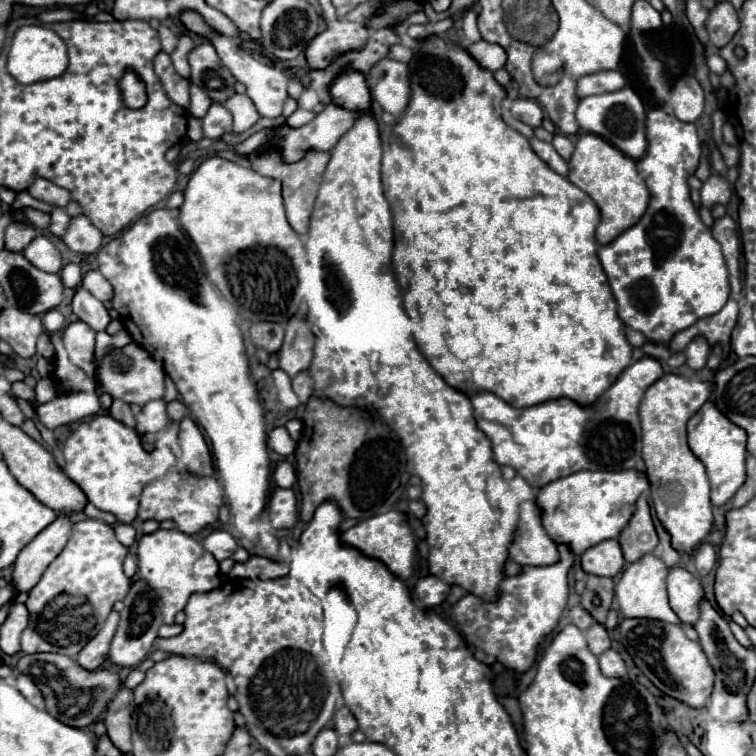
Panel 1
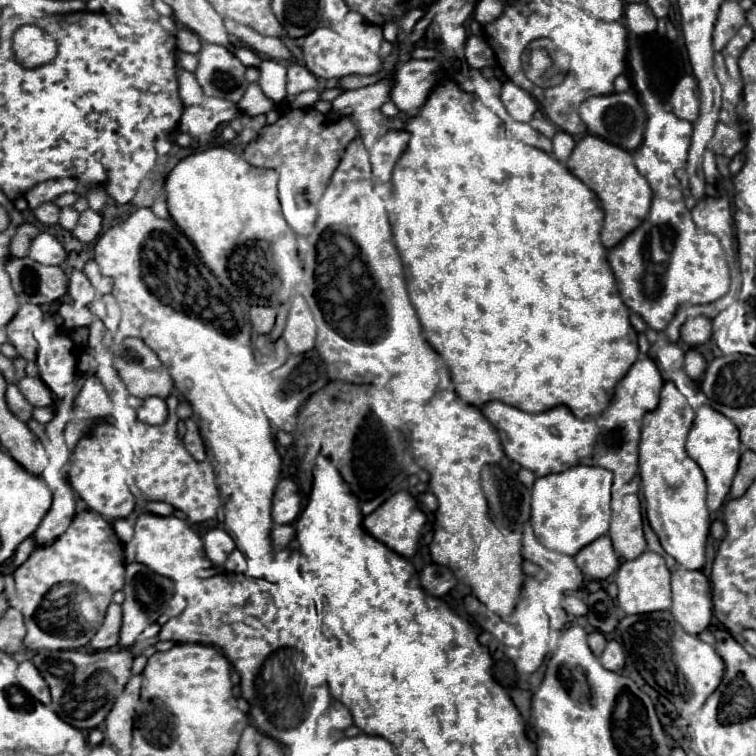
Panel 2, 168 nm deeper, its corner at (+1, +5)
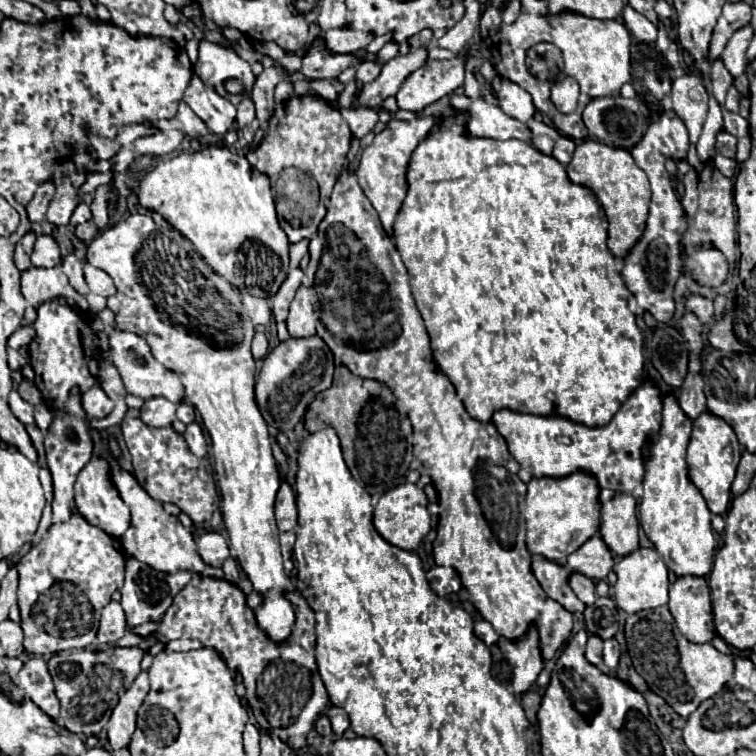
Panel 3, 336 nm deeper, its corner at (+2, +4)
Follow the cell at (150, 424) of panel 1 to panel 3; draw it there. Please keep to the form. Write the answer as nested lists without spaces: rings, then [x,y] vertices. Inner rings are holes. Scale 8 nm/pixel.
[[[151,398],[151,400],[143,402],[141,420],[151,428],[171,426],[173,416],[175,416],[175,404],[165,398]]]

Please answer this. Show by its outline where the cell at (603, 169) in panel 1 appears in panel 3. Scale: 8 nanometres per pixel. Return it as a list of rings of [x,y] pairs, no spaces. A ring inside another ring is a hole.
[[[585,140],[577,146],[569,166],[565,166],[565,174],[571,184],[587,188],[597,196],[599,204],[607,214],[609,228],[611,228],[607,248],[615,258],[625,260],[631,254],[631,248],[635,246],[635,242],[639,240],[645,228],[649,186],[643,170],[635,166],[635,162],[627,152],[609,148],[597,140]]]

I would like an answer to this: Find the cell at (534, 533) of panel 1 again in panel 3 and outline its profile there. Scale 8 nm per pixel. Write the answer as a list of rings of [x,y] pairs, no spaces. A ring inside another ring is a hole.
[[[573,574],[569,578],[569,584],[571,584],[571,590],[573,594],[577,596],[579,602],[583,602],[585,606],[591,606],[595,602],[595,590],[593,590],[593,584],[591,580],[587,580],[583,574]]]

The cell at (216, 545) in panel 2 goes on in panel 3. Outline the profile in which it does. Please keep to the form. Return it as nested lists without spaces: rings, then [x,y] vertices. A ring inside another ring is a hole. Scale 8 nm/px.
[[[207,532],[207,534],[199,536],[197,548],[199,548],[199,556],[209,566],[221,566],[229,556],[229,546],[227,546],[225,538],[217,532]]]

